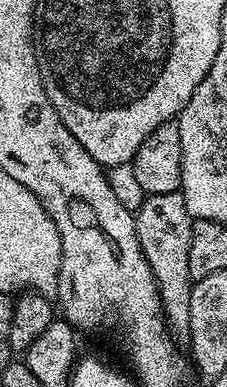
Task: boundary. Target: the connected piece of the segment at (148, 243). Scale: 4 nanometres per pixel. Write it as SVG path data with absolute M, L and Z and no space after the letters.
M182 191L147 196L135 213L137 238L141 242L145 262L149 262L149 270L153 270L153 278L159 284L159 297L163 307L163 318L167 322L167 331L179 342L186 341L191 335L189 298L193 281L189 274L189 246L192 223L193 218L185 206Z

